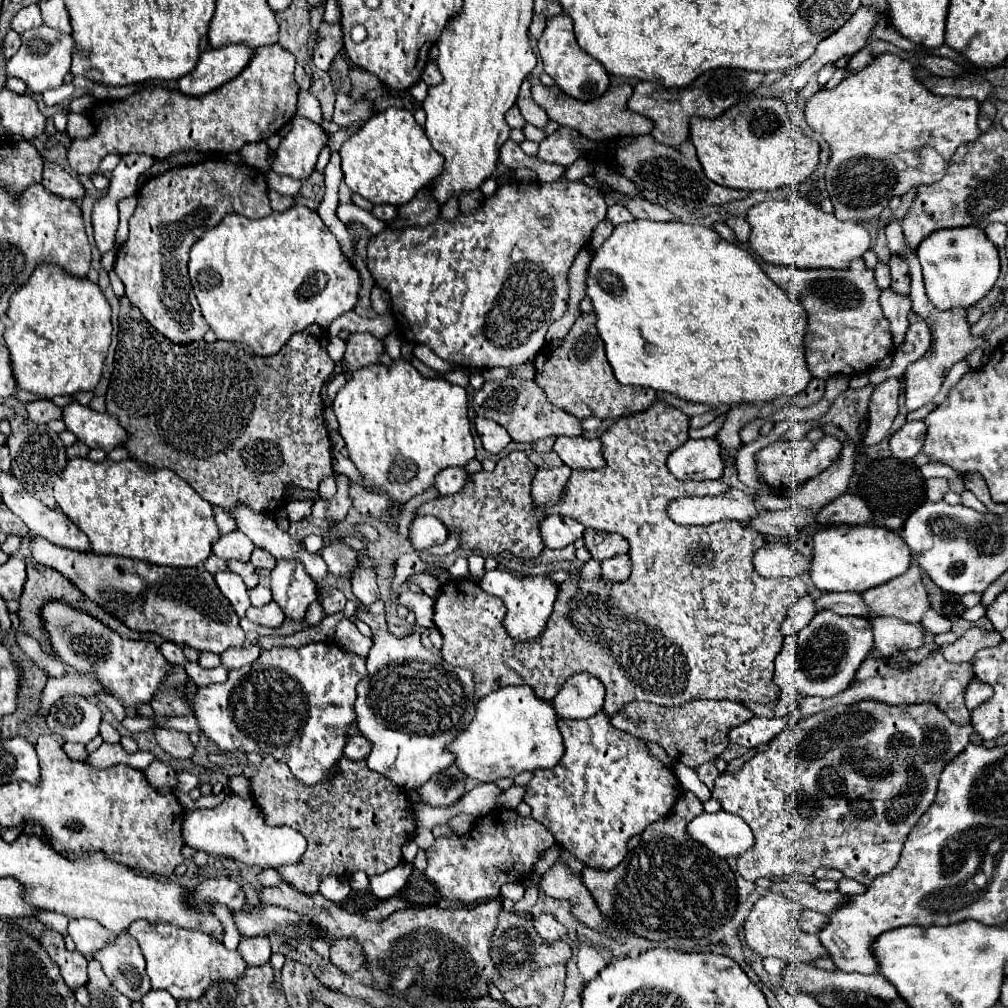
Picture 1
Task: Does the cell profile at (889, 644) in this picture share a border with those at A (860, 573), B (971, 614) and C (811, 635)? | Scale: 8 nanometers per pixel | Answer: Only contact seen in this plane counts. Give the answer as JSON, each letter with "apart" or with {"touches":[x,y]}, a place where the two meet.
{"A":"apart","B":"apart","C":{"touches":[872,634]}}

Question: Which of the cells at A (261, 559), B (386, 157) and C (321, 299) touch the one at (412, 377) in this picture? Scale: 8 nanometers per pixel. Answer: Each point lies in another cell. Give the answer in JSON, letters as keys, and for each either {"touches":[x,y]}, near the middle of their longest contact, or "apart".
{"A":"apart","B":"apart","C":"apart"}

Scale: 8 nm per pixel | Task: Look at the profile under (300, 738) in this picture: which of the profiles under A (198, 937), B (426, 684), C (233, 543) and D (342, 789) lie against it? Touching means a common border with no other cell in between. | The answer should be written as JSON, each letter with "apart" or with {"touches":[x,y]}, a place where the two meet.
{"A":"apart","B":{"touches":[356,690]},"C":"apart","D":{"touches":[300,780]}}

